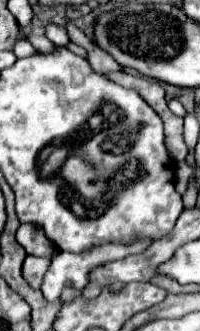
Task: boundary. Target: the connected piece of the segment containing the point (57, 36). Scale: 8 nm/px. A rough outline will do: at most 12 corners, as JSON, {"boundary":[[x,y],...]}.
{"boundary":[[46,26],[46,36],[56,46],[70,42],[64,26]]}

